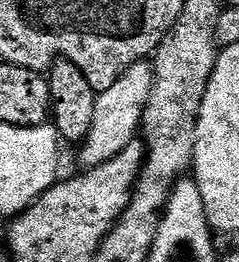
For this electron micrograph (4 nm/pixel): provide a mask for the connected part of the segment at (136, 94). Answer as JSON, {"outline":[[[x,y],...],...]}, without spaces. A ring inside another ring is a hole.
{"outline":[[[150,62],[135,63],[109,89],[98,92],[95,100],[97,109],[93,109],[93,129],[89,129],[87,138],[81,144],[84,168],[96,167],[113,157],[117,157],[125,145],[136,142],[143,126],[143,114],[153,87],[155,68]]]}

